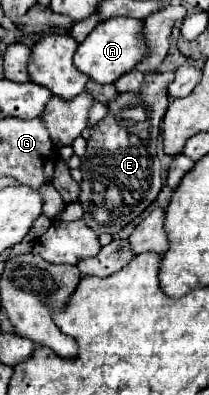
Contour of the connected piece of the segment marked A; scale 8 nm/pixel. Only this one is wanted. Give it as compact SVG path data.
M114 17L98 23L94 31L86 37L86 41L78 45L74 55L74 67L96 83L114 83L120 75L132 71L136 63L146 55L142 25L142 21L130 17Z

